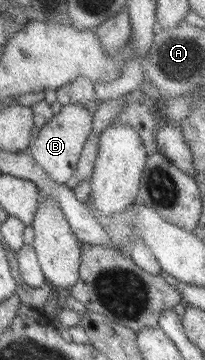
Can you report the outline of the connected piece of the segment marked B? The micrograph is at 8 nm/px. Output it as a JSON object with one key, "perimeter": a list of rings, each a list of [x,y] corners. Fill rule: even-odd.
{"perimeter":[[[66,104],[60,108],[58,113],[50,117],[50,120],[40,128],[37,134],[32,136],[27,146],[28,152],[52,181],[64,185],[74,174],[84,141],[92,131],[92,118],[89,108],[81,104]]]}

